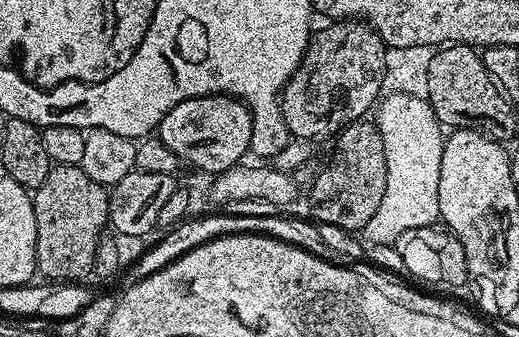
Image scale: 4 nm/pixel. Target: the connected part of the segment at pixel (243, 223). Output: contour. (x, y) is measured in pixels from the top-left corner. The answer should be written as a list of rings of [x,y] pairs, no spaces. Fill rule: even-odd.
[[[267,212],[271,214],[205,214],[202,218],[186,217],[185,221],[177,223],[168,231],[166,238],[161,238],[129,271],[125,274],[125,282],[132,284],[142,282],[147,276],[159,272],[167,264],[171,264],[179,256],[199,248],[216,238],[222,238],[228,234],[266,234],[275,240],[283,240],[287,244],[295,244],[311,256],[319,256],[319,260],[327,260],[336,266],[349,266],[351,260],[345,255],[341,246],[325,239],[326,231],[318,223],[305,218],[288,218],[285,212]]]

